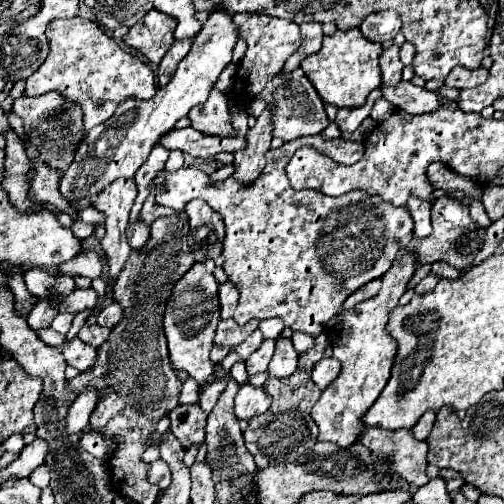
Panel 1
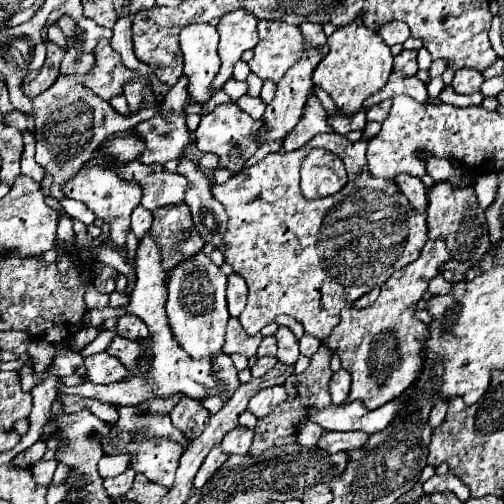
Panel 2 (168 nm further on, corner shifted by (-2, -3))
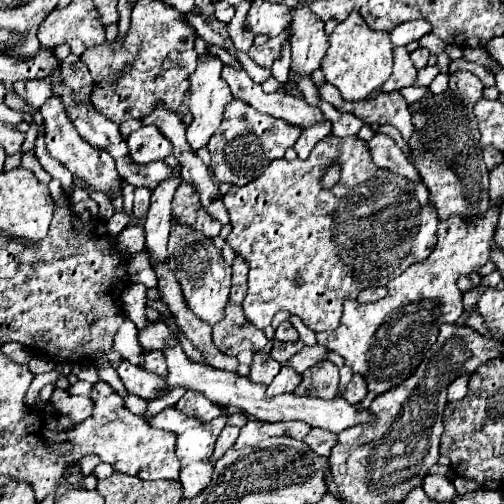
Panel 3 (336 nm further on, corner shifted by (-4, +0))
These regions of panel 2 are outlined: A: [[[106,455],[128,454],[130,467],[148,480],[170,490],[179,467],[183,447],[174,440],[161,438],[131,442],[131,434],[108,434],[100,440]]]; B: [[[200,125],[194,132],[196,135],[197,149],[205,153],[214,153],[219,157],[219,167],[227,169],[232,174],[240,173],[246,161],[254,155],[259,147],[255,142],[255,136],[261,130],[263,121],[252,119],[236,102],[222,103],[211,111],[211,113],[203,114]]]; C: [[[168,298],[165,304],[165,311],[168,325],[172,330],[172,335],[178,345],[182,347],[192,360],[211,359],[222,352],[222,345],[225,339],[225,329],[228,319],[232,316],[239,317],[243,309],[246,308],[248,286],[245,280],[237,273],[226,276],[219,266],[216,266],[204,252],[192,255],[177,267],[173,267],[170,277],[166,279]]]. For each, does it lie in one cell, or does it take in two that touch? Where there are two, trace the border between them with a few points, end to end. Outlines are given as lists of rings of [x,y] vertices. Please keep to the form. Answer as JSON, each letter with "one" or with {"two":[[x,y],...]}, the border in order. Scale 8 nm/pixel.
{"A":"one","B":"one","C":{"two":[[227,276],[225,288],[226,305],[231,315]]}}

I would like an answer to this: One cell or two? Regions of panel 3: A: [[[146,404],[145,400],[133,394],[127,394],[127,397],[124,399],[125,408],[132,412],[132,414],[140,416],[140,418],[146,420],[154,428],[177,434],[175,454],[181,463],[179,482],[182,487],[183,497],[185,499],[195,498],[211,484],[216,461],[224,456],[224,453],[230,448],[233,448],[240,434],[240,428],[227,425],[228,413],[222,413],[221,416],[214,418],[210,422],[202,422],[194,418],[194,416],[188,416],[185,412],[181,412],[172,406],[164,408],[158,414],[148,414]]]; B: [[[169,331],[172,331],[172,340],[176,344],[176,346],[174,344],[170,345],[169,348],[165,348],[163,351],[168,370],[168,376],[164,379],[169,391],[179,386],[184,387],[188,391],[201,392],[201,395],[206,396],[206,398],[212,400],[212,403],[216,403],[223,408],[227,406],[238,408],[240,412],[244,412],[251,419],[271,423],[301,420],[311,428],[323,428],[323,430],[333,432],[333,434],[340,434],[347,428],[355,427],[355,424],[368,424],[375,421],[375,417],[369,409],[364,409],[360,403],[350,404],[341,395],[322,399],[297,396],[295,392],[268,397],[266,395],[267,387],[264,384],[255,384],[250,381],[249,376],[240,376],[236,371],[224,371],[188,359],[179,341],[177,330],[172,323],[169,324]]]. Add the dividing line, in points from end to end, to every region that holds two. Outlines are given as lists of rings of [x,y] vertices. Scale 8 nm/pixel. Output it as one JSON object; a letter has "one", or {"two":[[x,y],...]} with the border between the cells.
{"A":{"two":[[227,425],[217,435],[210,456],[215,462]]},"B":"one"}

